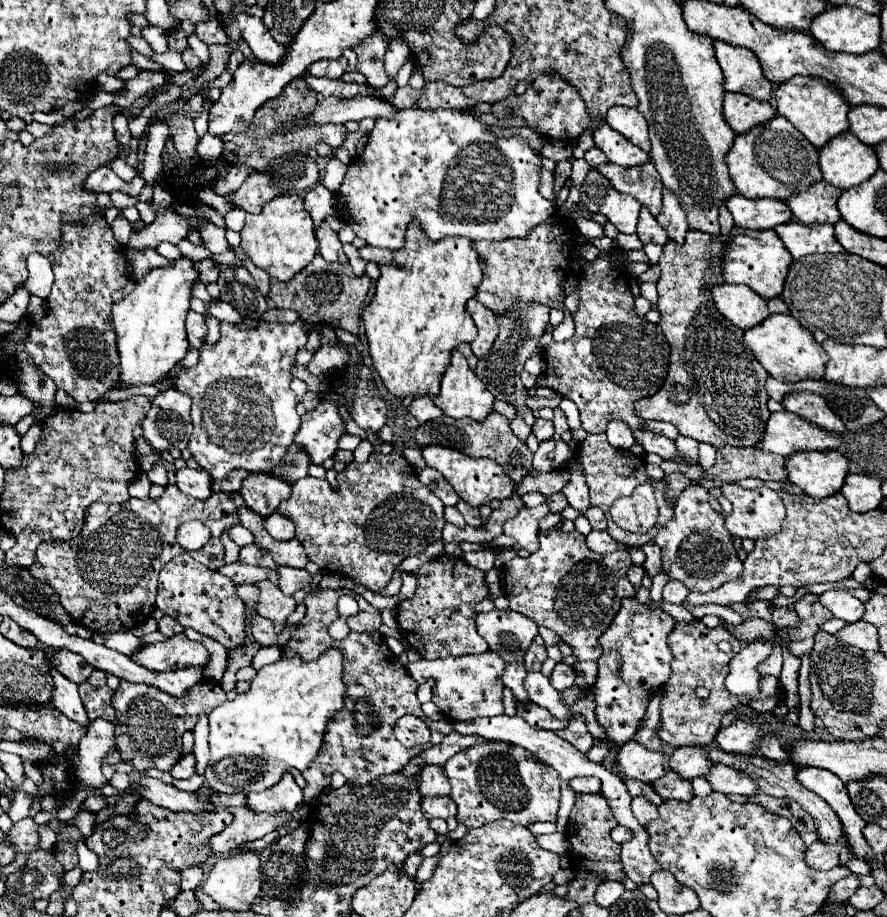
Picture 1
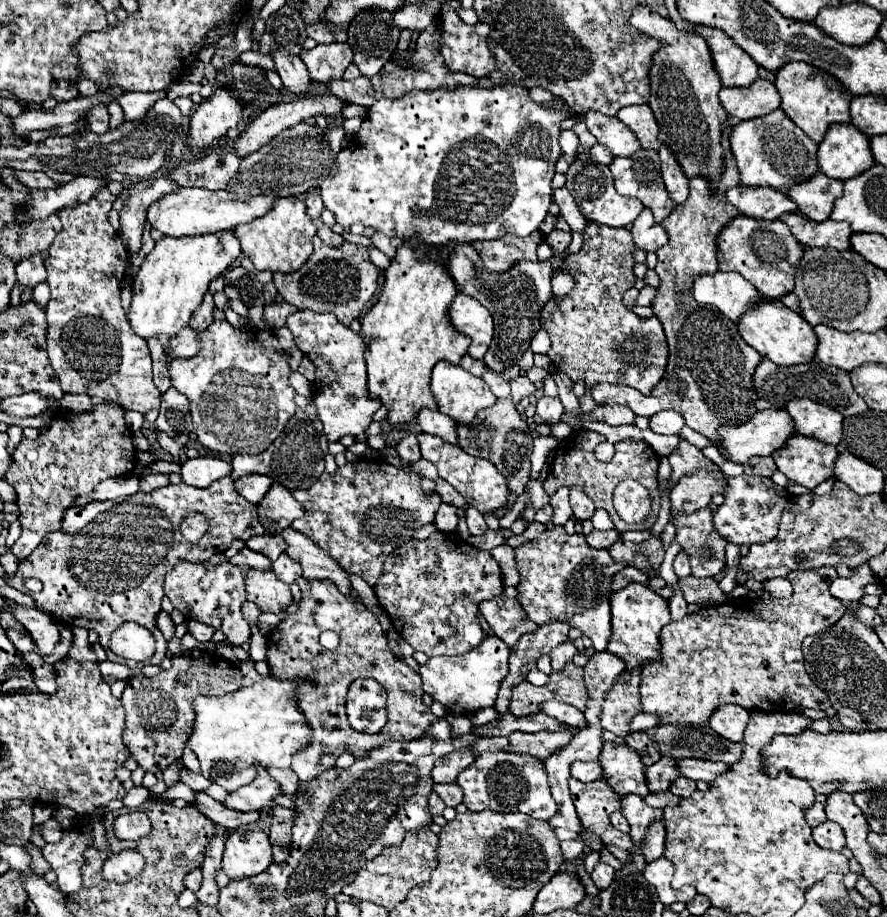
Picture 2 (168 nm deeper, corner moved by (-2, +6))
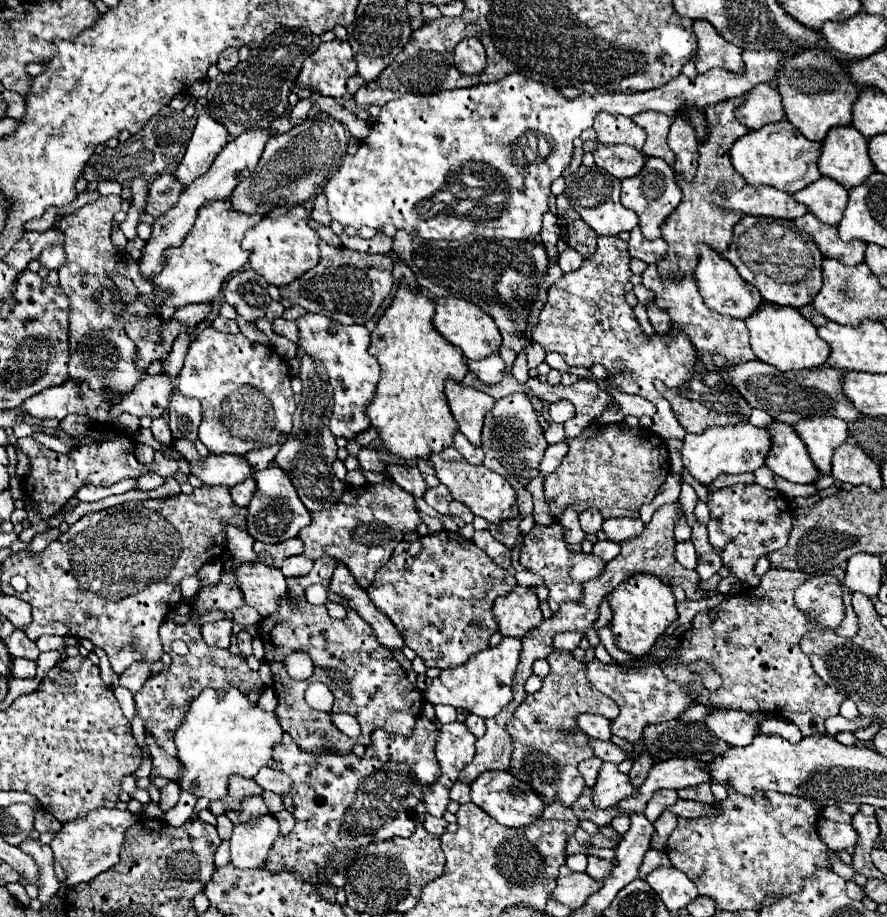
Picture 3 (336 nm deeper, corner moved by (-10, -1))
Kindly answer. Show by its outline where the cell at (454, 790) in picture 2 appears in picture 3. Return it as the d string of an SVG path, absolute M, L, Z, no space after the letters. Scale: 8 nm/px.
M457 780L457 782L453 784L453 788L451 788L449 796L451 796L451 800L455 800L455 802L459 802L459 804L469 802L469 784L465 784L465 782L459 782L459 780Z

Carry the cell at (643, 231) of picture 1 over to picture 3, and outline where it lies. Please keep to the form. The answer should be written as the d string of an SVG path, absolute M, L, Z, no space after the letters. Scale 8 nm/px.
M639 228L631 230L631 240L629 240L629 254L631 258L643 260L645 264L655 264L659 262L667 252L667 244L665 240L657 238L657 240L647 240Z

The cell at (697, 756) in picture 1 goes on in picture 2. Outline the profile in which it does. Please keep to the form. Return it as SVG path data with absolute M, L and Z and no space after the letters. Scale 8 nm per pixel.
M665 755L655 765L647 767L647 785L649 785L651 793L661 791L661 789L669 789L669 785L677 777L681 777L681 773L677 767L677 759L673 759L673 757Z

